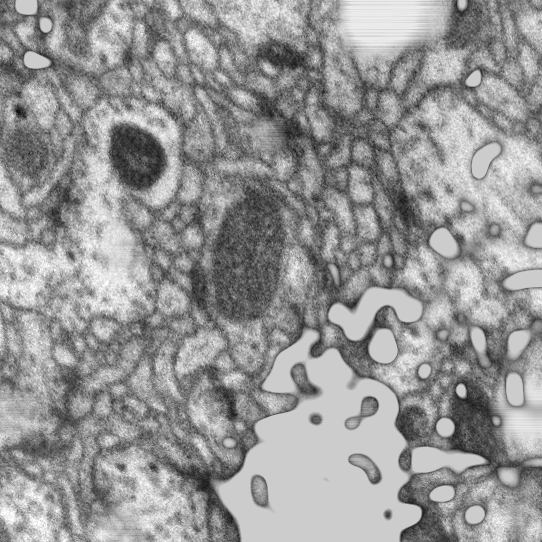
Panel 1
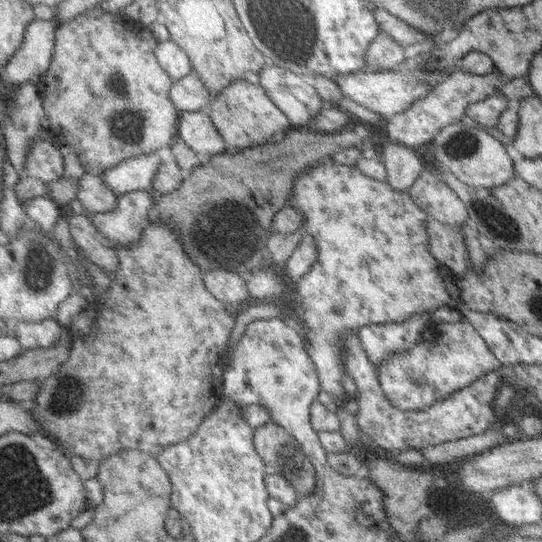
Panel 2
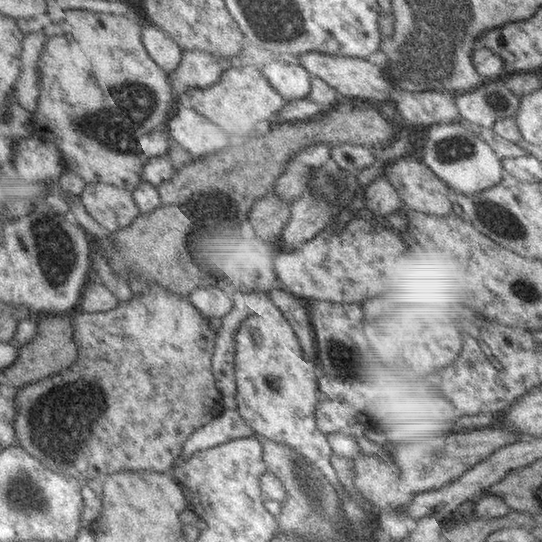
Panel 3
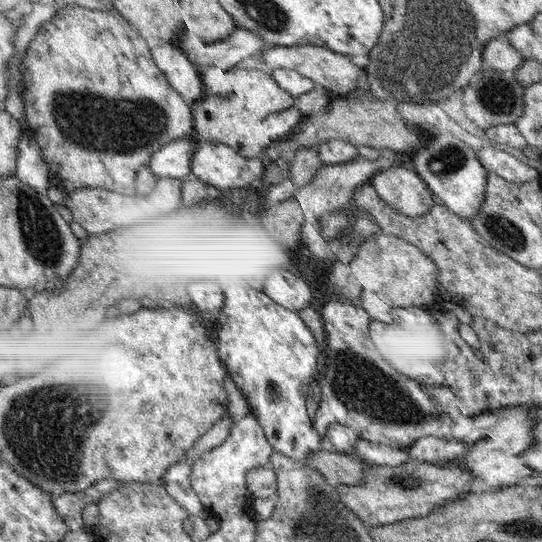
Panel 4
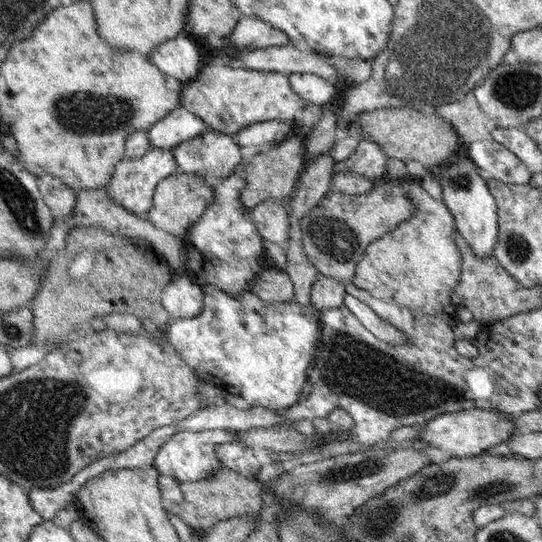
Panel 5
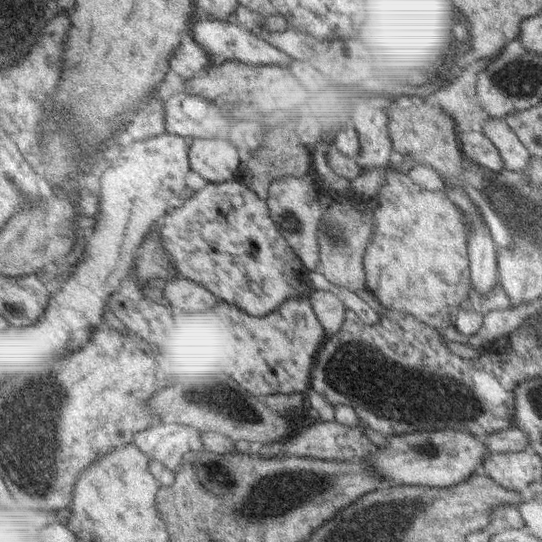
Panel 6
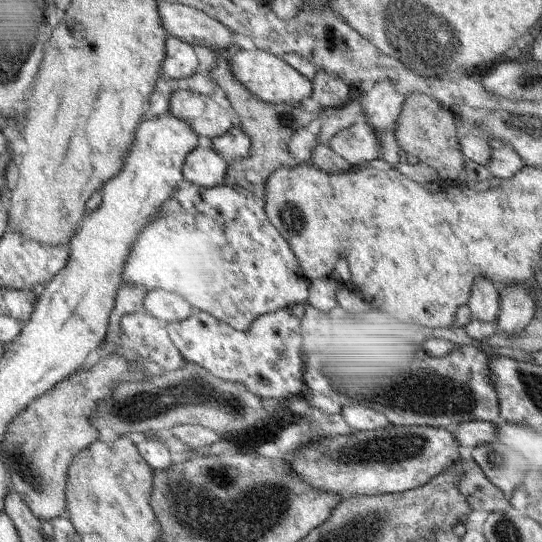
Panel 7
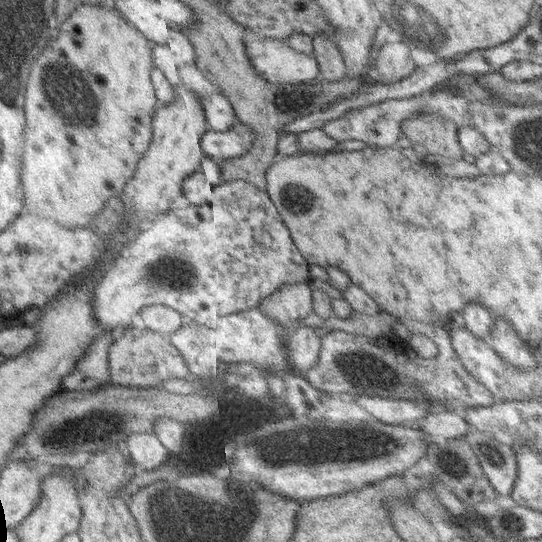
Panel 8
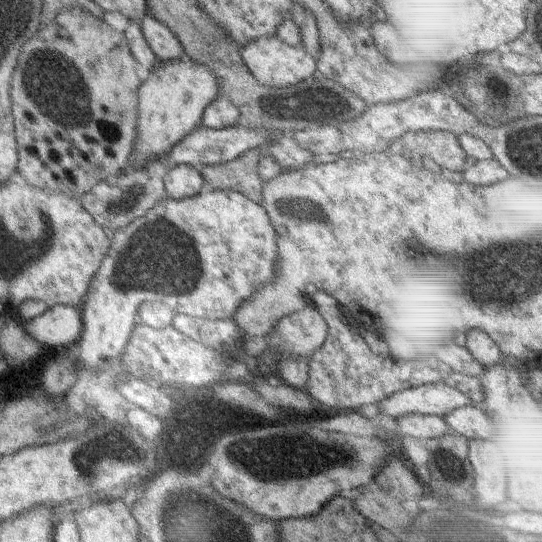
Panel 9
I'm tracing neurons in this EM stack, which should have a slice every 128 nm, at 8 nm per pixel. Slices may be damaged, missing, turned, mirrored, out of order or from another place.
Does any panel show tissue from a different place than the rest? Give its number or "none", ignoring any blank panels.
1

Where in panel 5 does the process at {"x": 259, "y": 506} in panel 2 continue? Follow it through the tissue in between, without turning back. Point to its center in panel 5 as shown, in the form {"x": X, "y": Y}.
{"x": 188, "y": 456}

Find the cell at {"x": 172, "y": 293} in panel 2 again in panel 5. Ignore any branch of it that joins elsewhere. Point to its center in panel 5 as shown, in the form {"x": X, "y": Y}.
{"x": 92, "y": 399}

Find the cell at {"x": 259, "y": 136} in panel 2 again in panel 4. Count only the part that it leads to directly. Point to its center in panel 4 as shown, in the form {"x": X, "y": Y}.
{"x": 249, "y": 121}

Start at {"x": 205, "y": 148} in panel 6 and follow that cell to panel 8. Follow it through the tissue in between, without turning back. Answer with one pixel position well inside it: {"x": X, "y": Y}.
{"x": 200, "y": 189}

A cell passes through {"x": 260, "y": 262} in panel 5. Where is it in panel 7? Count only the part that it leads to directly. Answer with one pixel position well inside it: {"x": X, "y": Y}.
{"x": 214, "y": 246}

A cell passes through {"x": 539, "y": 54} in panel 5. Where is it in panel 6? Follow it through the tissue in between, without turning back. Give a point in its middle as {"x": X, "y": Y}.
{"x": 540, "y": 36}

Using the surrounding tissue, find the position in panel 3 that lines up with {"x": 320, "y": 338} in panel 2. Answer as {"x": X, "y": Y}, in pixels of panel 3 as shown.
{"x": 310, "y": 332}

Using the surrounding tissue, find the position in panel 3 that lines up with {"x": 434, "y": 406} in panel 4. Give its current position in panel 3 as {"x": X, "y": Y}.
{"x": 423, "y": 379}

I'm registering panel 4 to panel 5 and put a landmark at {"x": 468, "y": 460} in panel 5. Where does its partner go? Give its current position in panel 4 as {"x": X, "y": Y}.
{"x": 464, "y": 493}

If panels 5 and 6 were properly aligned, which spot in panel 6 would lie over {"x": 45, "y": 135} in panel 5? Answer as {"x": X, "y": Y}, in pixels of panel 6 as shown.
{"x": 47, "y": 135}

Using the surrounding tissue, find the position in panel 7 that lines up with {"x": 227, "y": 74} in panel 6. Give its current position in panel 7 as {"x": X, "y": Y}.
{"x": 221, "y": 73}

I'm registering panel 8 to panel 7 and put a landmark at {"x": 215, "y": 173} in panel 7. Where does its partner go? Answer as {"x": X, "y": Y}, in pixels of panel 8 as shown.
{"x": 220, "y": 171}

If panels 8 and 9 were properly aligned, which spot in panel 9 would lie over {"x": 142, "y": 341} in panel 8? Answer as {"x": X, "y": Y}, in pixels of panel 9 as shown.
{"x": 143, "y": 333}

